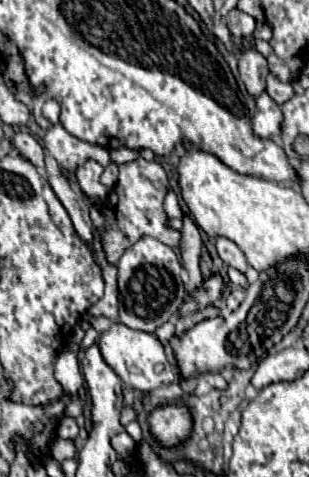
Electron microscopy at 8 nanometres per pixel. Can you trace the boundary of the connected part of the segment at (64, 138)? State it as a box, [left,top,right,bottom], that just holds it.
[45,122,109,172]

